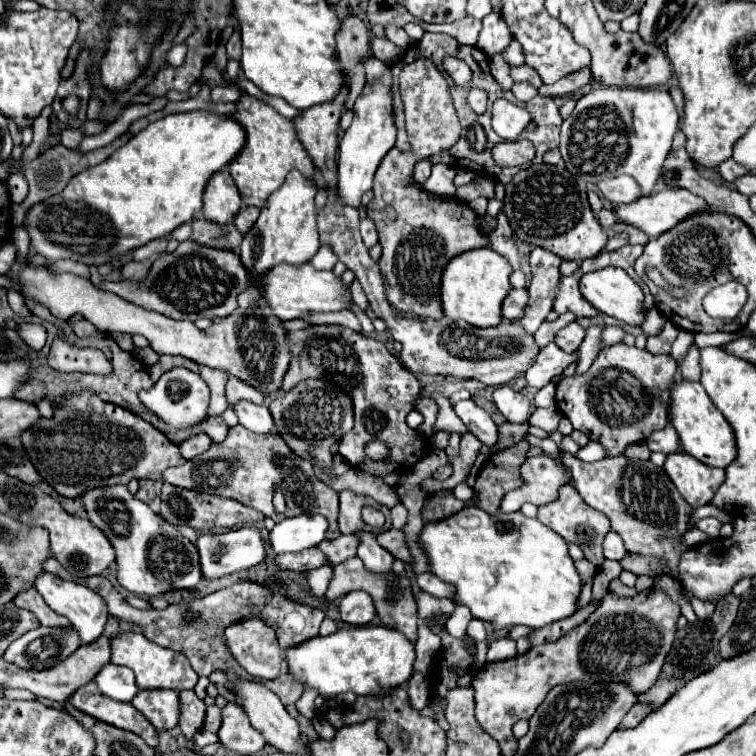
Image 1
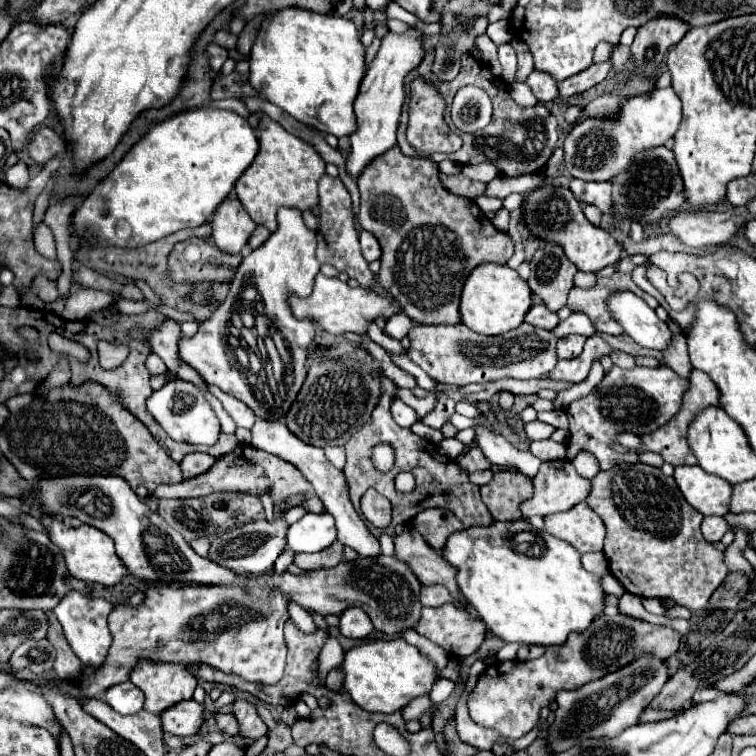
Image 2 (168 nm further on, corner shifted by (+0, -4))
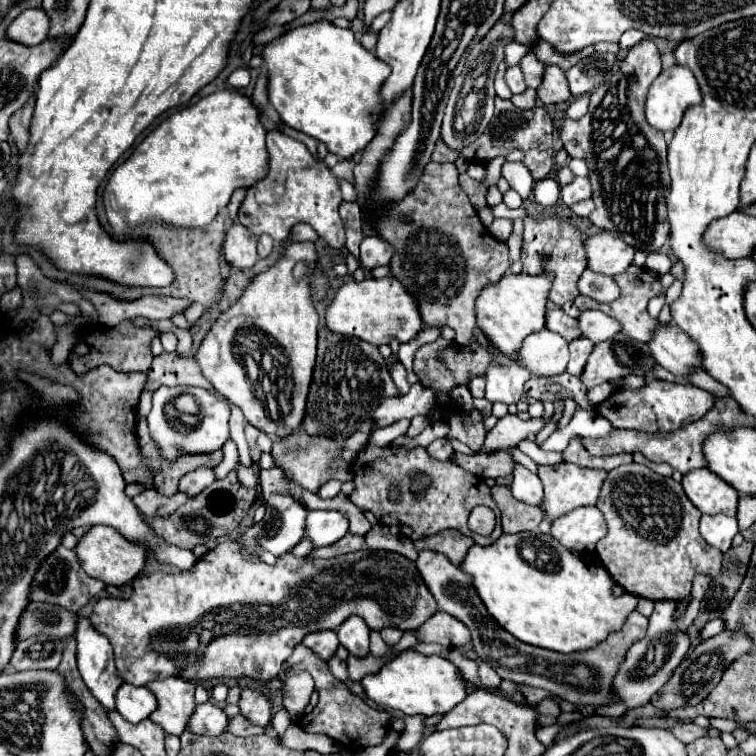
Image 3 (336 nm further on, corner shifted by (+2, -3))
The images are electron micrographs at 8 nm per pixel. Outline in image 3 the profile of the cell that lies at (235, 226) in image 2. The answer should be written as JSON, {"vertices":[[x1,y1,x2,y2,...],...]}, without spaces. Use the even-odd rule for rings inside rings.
{"vertices":[[237,221,231,223,227,229,227,235,225,235,223,255,231,267,235,267,239,271,251,269,257,261,255,235,249,229,245,229,241,223,237,223]]}

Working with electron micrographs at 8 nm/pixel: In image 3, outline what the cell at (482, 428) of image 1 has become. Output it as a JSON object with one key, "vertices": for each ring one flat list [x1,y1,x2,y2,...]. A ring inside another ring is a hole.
{"vertices":[[515,465,515,473,513,473,513,485,511,485,511,493,515,499,533,505,533,507,541,507,541,499,543,499,543,485,541,479,537,475,533,475,529,469,525,469,523,465]]}

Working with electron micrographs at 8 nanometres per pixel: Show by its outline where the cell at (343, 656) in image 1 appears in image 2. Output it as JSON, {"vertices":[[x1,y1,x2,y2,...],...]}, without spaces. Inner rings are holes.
{"vertices":[[403,638,395,640,365,640,349,650,345,650,343,662,343,690,367,712,391,714,405,708,419,694,429,694,437,678,435,666,427,660,415,646,407,644]]}

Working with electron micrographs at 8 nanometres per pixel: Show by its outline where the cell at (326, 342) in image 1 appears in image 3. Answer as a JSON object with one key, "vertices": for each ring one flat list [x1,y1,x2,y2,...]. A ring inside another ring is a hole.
{"vertices":[[367,445,359,451,359,455,353,463,353,473,355,473,353,481,355,481,357,489,353,491,351,501,359,509,371,511,379,519,379,523,397,525,401,529,401,533,413,541,435,535,445,529,457,529,463,535,471,537,477,545,491,545,489,541,497,539,497,535,501,535,499,521,497,521,497,527,491,537,479,537,473,531,469,531,469,527,467,527,467,517,469,517,471,509,477,505,491,507,497,513,497,519,501,519,497,505,491,497,491,489,485,485,485,481,477,475,463,471,459,465,455,465,451,461,431,459,425,449,421,449,421,455,411,455,409,449,397,447,397,445,387,445,387,447],[411,471,421,471,431,477,431,487,421,495,421,499,415,499,413,493,409,493,409,477,407,475],[391,487,397,487,401,491,399,501,389,499]]}

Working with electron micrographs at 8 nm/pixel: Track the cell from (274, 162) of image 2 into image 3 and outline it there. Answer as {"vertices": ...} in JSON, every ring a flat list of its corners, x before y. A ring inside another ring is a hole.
{"vertices":[[279,131,267,133,267,149,269,149,269,175,247,191,237,221,245,225,255,237,267,233,277,243,287,239,295,223,309,223,331,249,343,249,345,231,337,213,343,199,339,181,331,173,331,169,327,169,325,163,321,161,317,163,303,143]]}

